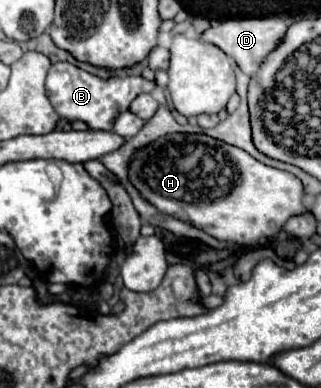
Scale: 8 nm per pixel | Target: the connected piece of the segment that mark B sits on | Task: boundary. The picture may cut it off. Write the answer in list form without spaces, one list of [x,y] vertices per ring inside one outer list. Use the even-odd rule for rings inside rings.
[[[55,62],[47,74],[47,96],[61,118],[81,120],[93,130],[111,130],[113,122],[119,114],[123,114],[129,104],[143,92],[151,92],[155,82],[149,82],[141,76],[125,76],[125,78],[109,78],[101,80],[69,62]]]

